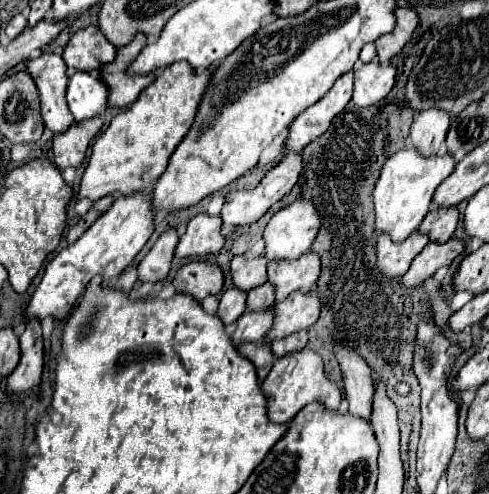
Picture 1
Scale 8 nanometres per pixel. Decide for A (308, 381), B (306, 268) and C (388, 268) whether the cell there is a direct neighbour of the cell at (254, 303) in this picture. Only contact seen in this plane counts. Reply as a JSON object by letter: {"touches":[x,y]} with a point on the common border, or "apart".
{"A":"apart","B":{"touches":[273,288]},"C":"apart"}

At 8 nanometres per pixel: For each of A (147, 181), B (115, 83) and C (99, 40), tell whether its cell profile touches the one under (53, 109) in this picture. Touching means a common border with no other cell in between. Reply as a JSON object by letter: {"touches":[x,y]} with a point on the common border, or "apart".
{"A":"apart","B":"apart","C":{"touches":[64,61]}}

